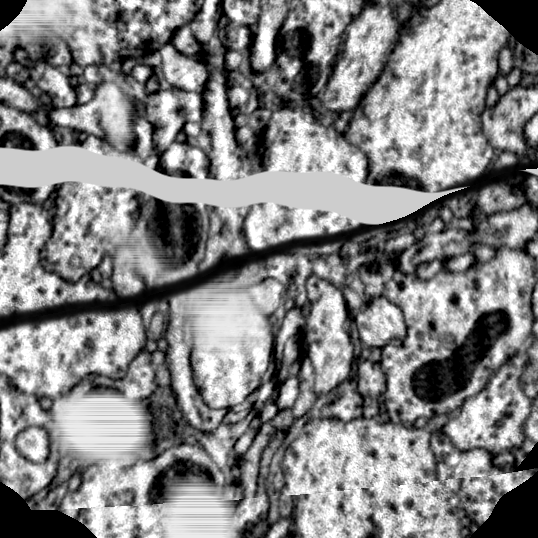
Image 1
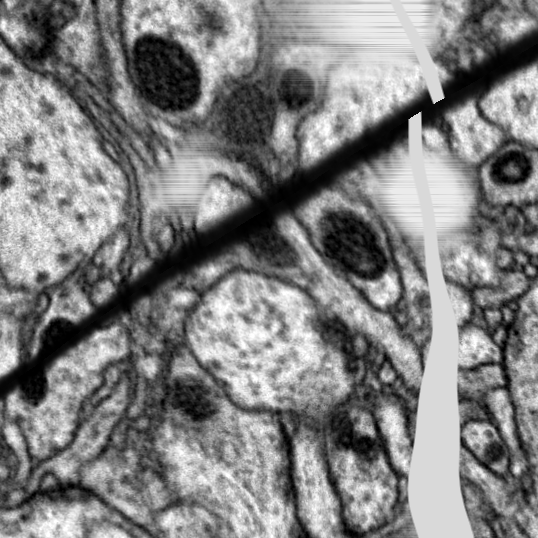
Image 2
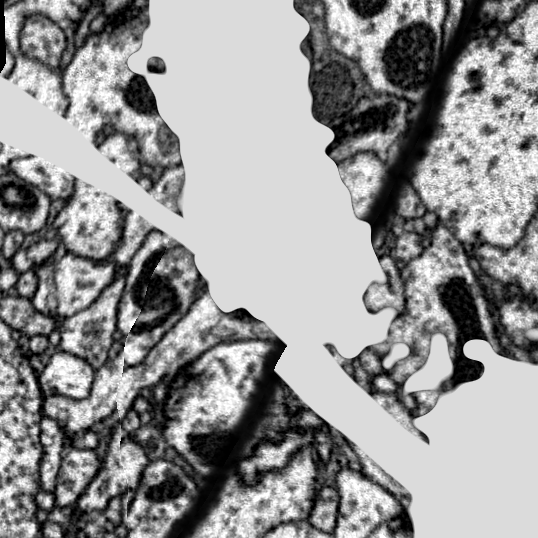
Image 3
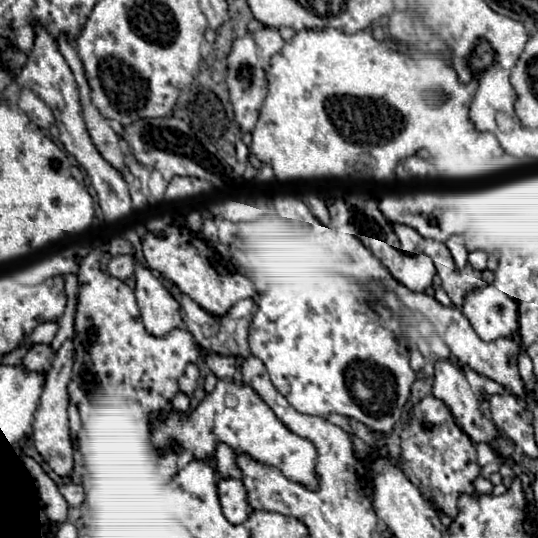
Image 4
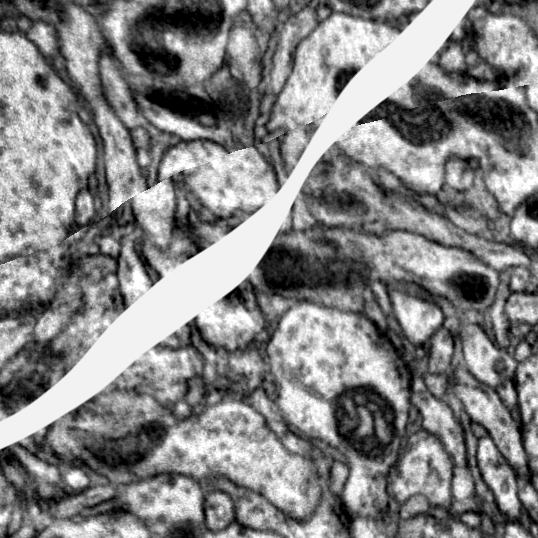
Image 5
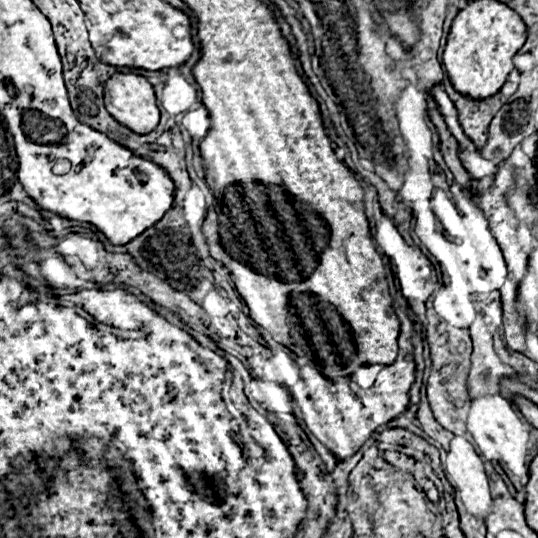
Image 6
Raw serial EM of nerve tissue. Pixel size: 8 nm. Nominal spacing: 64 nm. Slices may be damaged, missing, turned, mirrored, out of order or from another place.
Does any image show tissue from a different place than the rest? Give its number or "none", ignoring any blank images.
6

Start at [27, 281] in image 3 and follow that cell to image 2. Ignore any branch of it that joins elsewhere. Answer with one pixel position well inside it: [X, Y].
[503, 259]

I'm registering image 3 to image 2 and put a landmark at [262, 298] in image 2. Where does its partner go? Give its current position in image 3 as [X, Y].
[256, 362]

